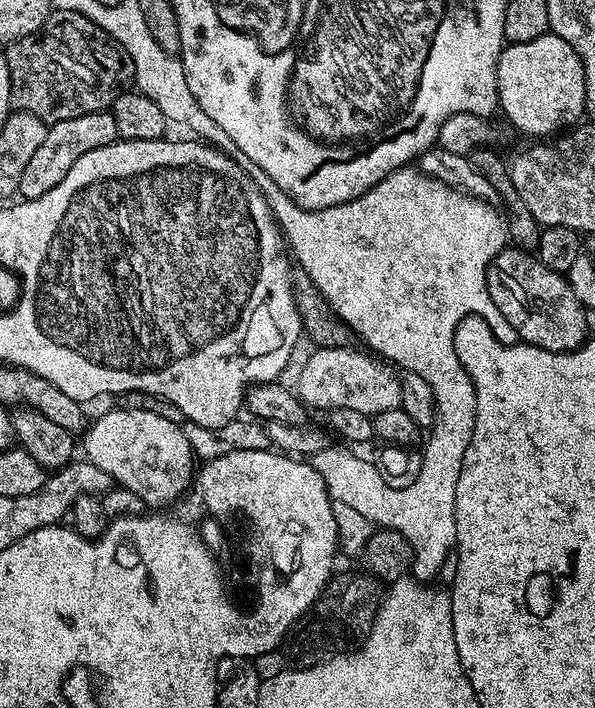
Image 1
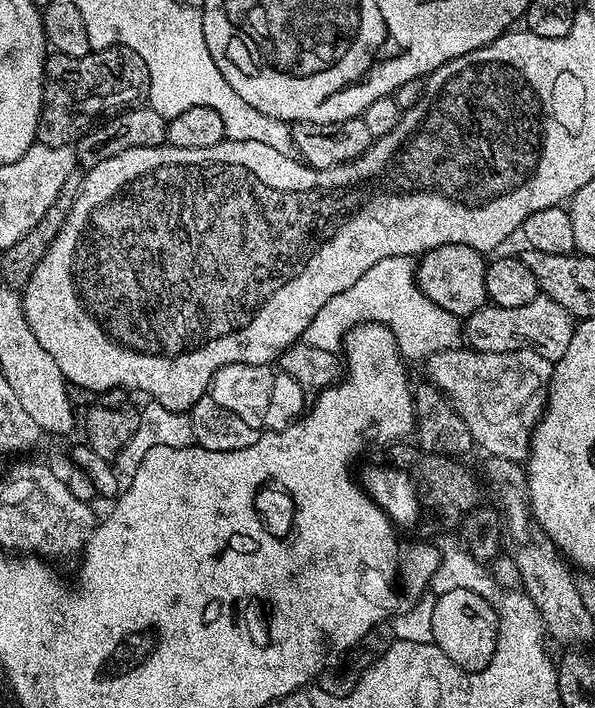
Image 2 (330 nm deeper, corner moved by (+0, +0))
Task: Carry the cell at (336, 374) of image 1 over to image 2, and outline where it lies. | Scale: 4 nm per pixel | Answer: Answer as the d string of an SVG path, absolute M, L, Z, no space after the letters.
M457 346L427 357L427 364L427 379L447 396L454 410L458 410L462 422L470 426L472 443L477 449L481 448L488 456L510 458L517 462L527 461L532 431L544 415L544 405L548 402L548 384L552 381L553 361L525 348L513 352L475 352L473 348Z

